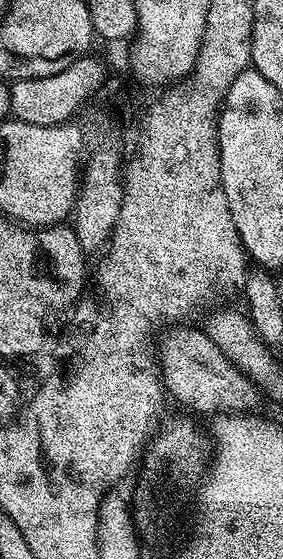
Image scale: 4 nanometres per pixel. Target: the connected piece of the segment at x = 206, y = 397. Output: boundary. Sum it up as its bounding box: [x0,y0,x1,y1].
[162,329,261,417]

